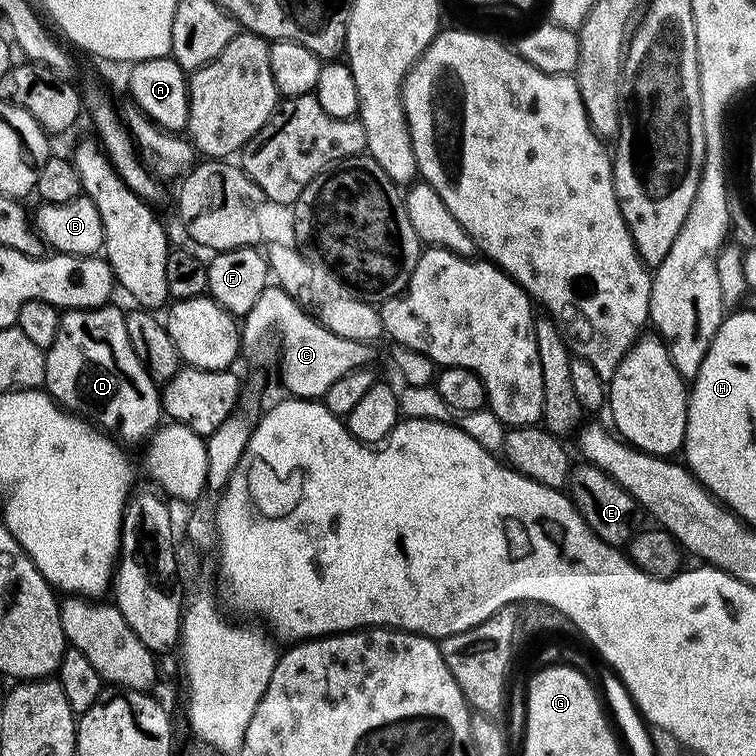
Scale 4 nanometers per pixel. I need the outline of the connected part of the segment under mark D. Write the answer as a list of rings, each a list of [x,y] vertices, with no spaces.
[[[109,302],[100,308],[70,308],[60,312],[54,342],[44,353],[43,387],[61,408],[81,418],[100,416],[99,427],[114,434],[117,441],[125,445],[143,445],[162,424],[160,388],[152,381],[150,374],[146,374],[142,362],[138,362],[138,354],[134,354],[134,346],[130,346],[130,334],[126,334],[124,321],[125,309],[115,308],[114,305],[115,303]]]

